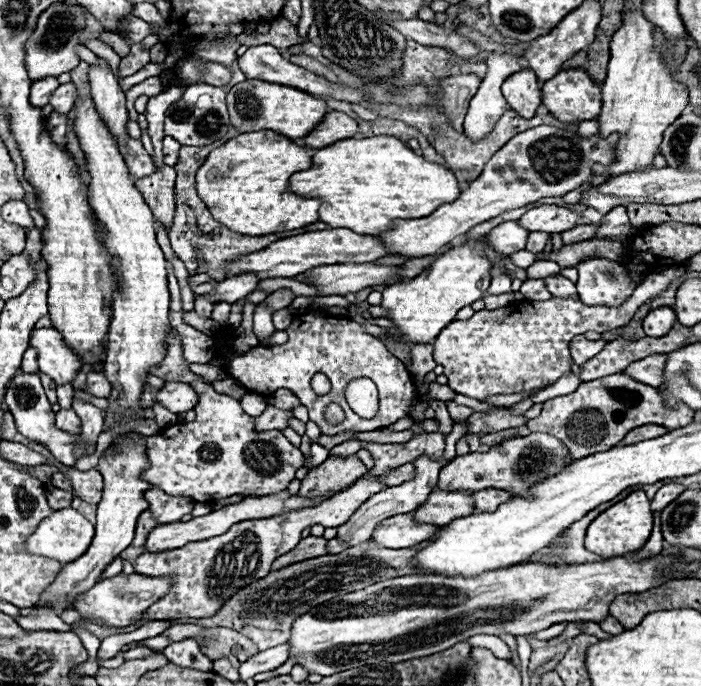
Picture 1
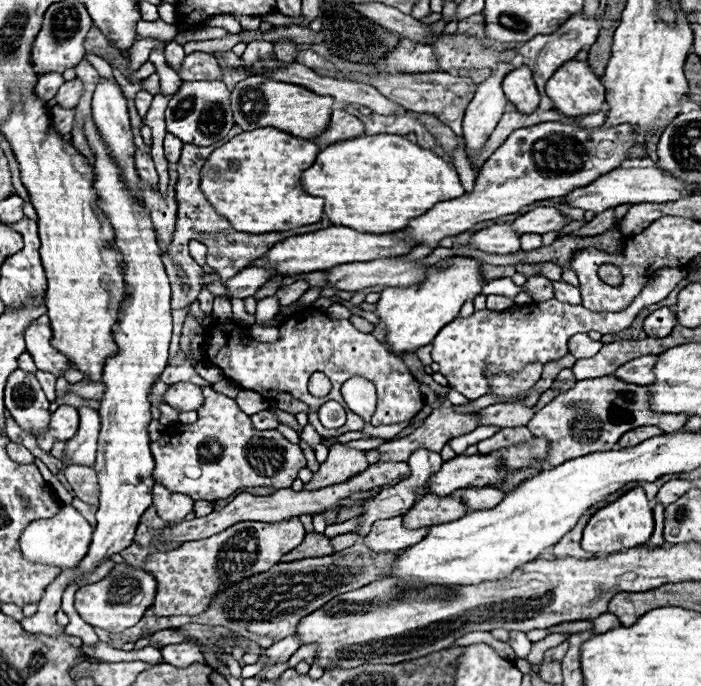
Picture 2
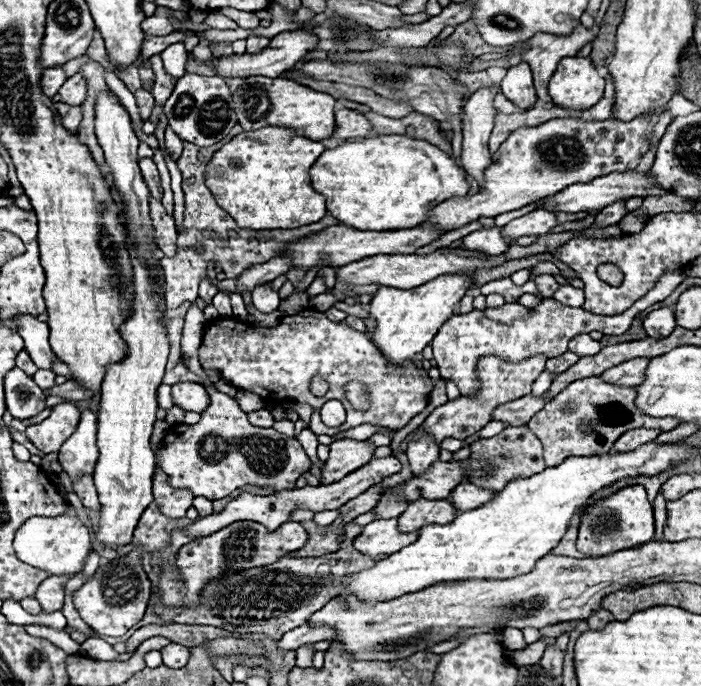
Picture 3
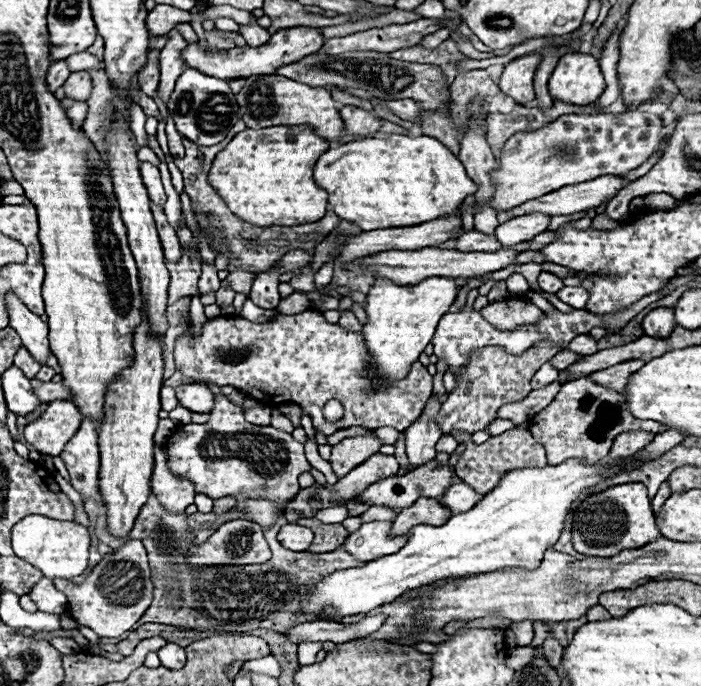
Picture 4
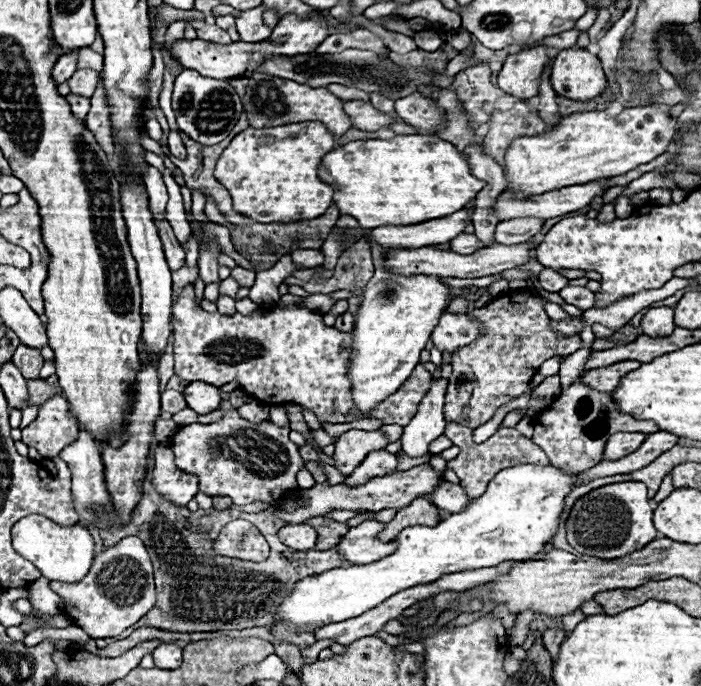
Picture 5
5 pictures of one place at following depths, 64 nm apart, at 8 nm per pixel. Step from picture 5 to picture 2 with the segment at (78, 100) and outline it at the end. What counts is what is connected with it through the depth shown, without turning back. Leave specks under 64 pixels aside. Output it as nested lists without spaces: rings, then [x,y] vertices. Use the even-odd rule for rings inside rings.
[[[54,106],[50,110],[50,116],[52,116],[52,126],[58,134],[68,134],[72,130],[72,124],[74,124],[74,110],[64,110],[60,106]]]

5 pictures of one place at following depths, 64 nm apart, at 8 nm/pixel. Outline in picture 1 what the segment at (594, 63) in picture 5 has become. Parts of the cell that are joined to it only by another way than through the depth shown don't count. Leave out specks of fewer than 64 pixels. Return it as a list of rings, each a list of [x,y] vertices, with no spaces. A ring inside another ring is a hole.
[[[584,70],[558,72],[554,78],[544,82],[542,94],[542,104],[564,124],[594,120],[600,114],[602,90]]]

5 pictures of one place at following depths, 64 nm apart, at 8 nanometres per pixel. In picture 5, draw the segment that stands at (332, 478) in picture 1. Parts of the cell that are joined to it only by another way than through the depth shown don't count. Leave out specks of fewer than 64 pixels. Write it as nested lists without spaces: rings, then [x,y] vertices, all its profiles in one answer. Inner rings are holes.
[[[348,430],[336,442],[334,466],[342,476],[348,476],[372,450],[382,450],[386,444],[386,436],[378,430]]]

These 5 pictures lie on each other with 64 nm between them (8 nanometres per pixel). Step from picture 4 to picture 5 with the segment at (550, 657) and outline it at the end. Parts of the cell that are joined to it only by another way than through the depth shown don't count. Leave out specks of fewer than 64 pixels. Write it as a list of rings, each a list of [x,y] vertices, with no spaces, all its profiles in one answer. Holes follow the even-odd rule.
[[[548,628],[544,632],[544,636],[542,636],[542,642],[544,642],[546,650],[550,652],[550,656],[556,660],[558,658],[558,650],[560,650],[560,646],[564,642],[564,630],[552,630],[552,628]]]

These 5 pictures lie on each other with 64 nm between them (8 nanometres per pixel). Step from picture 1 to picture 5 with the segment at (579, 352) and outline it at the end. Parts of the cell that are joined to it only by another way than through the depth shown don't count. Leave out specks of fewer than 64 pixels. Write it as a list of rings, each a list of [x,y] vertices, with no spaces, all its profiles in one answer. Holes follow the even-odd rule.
[[[506,290],[500,298],[488,302],[488,306],[470,312],[476,320],[482,320],[484,336],[452,356],[454,370],[444,404],[446,422],[458,422],[472,430],[486,424],[502,404],[528,390],[542,362],[554,356],[568,356],[582,348],[580,336],[560,338],[548,328],[548,316],[542,304],[544,298],[534,294],[534,290]],[[516,338],[520,338],[518,346],[514,344]]]

